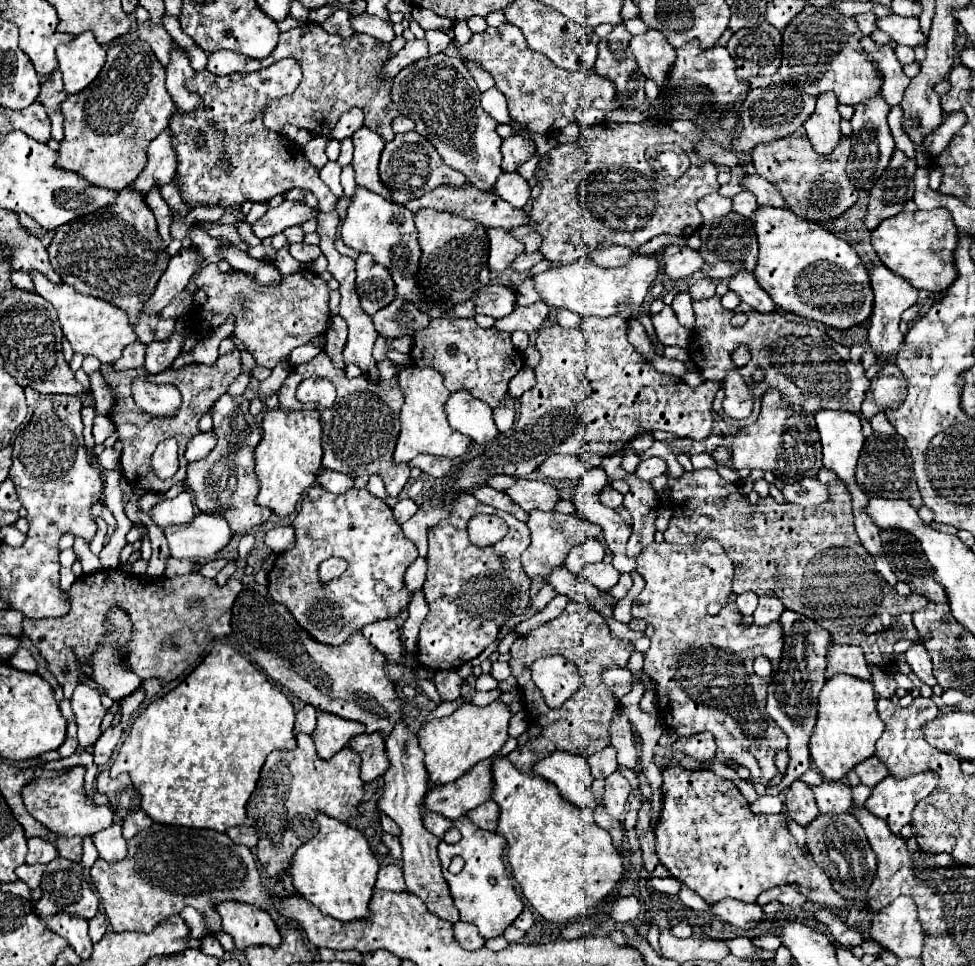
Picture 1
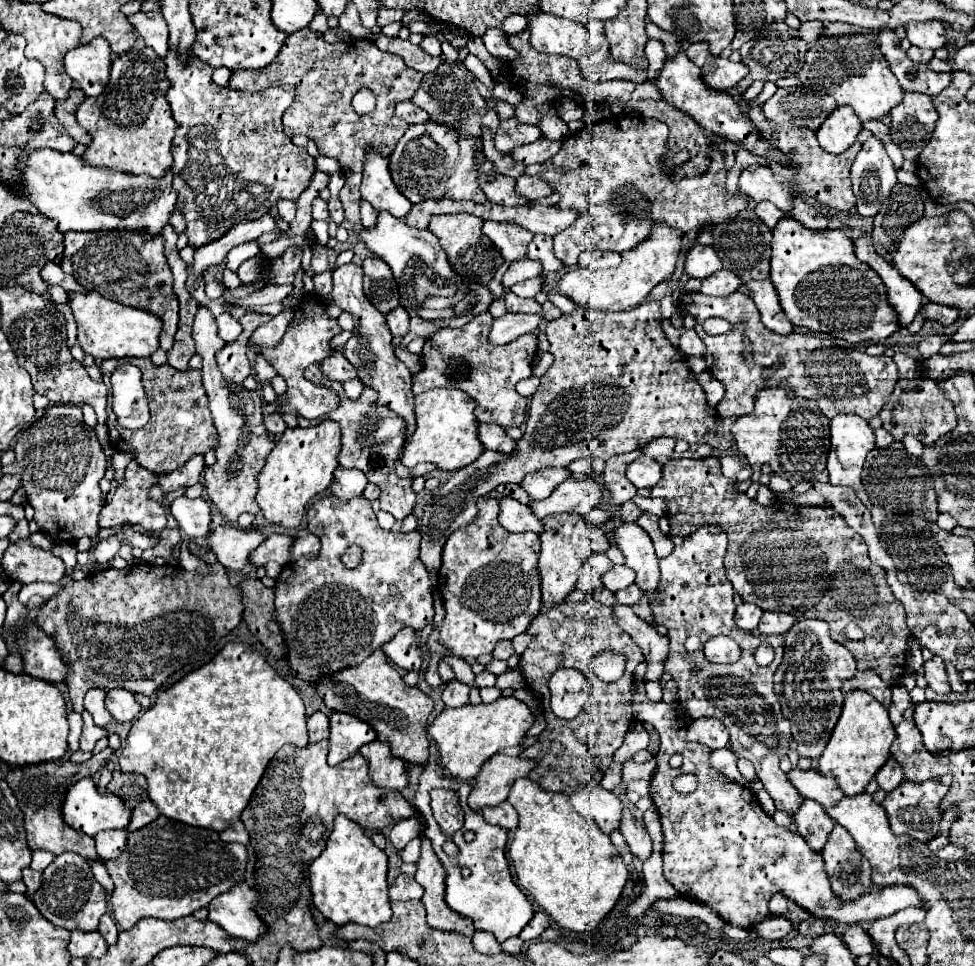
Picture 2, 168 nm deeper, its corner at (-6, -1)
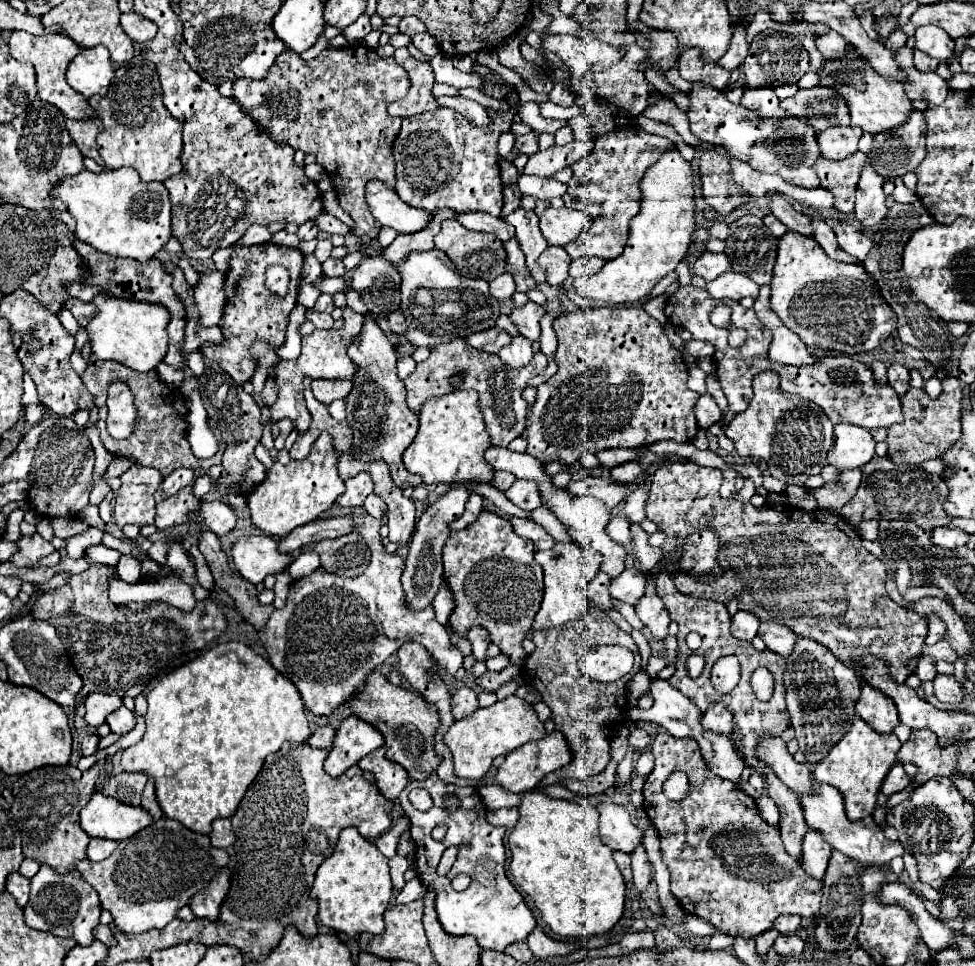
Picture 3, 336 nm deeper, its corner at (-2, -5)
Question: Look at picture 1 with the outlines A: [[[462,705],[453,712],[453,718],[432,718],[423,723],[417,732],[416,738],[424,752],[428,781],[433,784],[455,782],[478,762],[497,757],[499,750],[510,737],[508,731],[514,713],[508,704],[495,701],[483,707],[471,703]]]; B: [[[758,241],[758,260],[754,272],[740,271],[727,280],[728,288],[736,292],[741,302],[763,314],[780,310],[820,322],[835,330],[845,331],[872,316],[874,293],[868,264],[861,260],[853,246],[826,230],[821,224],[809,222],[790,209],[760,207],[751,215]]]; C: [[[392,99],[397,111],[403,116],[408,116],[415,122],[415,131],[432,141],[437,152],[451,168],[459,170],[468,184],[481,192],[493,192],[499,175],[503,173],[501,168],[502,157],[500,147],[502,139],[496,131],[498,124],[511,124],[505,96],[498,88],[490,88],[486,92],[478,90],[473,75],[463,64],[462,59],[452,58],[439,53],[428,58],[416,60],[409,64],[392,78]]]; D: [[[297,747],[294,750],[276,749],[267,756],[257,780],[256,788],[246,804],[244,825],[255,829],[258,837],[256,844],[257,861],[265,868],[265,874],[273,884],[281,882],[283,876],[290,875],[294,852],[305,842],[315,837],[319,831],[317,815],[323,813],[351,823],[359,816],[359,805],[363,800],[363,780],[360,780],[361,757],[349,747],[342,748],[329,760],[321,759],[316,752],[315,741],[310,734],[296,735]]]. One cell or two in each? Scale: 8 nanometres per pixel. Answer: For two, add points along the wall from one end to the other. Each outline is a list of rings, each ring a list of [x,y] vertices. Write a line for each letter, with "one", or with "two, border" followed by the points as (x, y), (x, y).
A: one
B: two, border (752, 273), (756, 282), (779, 309)
C: two, border (482, 93), (479, 96), (480, 105), (498, 123)
D: one

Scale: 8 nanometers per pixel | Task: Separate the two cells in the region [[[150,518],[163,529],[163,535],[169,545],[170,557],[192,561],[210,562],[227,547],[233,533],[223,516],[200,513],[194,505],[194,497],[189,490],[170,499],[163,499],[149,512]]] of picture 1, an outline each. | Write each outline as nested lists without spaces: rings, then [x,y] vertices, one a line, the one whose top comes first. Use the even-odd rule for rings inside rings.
[[[186,490],[175,497],[158,502],[149,515],[158,528],[165,529],[173,525],[191,524],[198,512],[194,497]]]
[[[198,512],[189,525],[173,525],[163,529],[170,557],[210,562],[227,547],[233,533],[223,516]]]

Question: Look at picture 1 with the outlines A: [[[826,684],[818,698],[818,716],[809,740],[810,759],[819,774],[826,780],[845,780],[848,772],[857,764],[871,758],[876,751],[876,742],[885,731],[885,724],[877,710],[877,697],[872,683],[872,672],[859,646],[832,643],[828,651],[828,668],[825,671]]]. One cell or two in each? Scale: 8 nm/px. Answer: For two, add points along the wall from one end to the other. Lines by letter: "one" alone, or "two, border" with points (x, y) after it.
A: two, border (826, 680), (833, 675), (848, 674), (869, 682)

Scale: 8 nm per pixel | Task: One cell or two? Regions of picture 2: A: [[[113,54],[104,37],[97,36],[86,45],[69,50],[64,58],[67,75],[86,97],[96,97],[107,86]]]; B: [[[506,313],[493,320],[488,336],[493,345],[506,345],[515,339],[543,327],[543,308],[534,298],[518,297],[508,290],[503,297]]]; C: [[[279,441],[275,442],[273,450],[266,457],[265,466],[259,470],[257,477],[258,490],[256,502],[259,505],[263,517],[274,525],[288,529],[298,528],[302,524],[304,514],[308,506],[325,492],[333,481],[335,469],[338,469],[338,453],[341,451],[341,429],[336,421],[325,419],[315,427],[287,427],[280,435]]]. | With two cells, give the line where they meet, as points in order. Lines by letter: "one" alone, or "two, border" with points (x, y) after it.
A: one
B: two, border (507, 312), (524, 312), (541, 313)
C: one

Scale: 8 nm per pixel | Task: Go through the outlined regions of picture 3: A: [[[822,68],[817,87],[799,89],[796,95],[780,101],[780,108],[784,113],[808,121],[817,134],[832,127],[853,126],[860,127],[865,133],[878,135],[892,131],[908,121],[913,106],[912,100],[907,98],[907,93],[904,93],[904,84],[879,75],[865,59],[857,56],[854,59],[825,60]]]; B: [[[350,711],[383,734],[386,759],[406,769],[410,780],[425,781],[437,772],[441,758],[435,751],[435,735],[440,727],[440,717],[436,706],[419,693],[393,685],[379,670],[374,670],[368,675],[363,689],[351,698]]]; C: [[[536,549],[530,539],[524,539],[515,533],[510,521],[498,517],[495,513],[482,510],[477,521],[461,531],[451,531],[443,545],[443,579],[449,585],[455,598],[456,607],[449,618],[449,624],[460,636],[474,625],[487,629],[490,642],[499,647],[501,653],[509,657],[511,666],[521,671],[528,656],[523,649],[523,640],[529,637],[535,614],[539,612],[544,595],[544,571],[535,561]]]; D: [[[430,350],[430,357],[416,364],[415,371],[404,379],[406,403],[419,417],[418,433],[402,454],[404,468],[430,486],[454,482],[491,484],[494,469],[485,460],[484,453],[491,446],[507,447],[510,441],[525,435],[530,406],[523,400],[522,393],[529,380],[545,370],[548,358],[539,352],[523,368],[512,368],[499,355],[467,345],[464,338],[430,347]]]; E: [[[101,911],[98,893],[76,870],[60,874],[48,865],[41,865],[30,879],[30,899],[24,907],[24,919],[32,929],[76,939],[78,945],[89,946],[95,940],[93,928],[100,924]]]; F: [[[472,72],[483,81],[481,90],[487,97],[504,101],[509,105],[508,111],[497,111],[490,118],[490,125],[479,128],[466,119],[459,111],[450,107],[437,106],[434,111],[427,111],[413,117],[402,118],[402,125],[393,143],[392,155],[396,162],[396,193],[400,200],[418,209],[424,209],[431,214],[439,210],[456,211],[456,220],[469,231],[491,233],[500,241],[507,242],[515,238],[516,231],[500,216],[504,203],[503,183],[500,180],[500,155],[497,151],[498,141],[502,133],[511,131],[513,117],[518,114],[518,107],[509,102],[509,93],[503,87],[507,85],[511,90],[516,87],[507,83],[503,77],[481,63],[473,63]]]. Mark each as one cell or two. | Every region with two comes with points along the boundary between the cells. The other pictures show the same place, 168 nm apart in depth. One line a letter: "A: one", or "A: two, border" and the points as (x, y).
A: two, border (818, 86), (830, 86), (843, 98), (847, 103), (850, 125)
B: one
C: one
D: two, border (418, 415), (432, 397), (459, 389), (472, 389), (477, 394), (478, 408), (492, 445)
E: one
F: two, border (457, 212), (481, 210), (499, 216)

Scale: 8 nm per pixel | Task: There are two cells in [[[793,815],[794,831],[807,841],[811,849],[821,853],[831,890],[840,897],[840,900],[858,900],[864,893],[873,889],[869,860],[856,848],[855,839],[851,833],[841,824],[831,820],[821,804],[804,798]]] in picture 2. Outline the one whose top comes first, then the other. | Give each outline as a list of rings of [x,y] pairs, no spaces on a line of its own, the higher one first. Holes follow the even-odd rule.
[[[807,798],[793,815],[794,831],[807,841],[811,849],[820,852],[836,822],[830,819],[821,804]]]
[[[841,824],[834,825],[820,853],[831,890],[840,900],[858,900],[873,889],[871,864]]]

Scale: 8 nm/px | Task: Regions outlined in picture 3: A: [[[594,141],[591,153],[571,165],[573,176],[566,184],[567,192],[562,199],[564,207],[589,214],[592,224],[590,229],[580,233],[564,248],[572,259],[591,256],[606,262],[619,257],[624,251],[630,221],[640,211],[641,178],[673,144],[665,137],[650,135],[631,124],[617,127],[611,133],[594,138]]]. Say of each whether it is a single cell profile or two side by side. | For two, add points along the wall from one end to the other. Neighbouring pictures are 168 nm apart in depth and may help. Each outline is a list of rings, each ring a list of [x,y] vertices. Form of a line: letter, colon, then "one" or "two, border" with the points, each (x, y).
A: one

